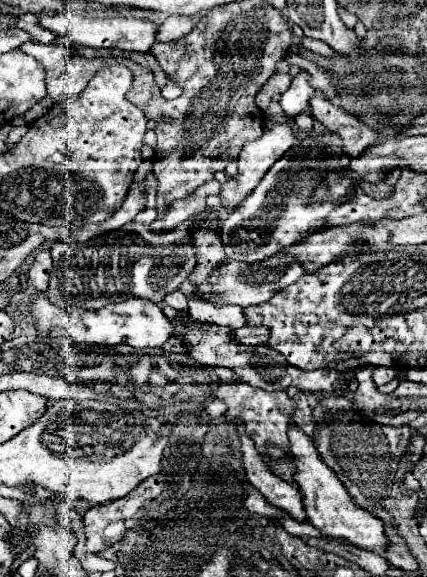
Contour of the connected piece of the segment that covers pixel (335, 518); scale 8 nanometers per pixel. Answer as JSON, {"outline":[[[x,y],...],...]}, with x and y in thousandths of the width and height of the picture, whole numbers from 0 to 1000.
{"outline":[[[686,738],[677,742],[677,766],[681,766],[681,783],[696,804],[691,835],[700,839],[710,853],[710,877],[719,887],[719,901],[738,915],[747,915],[752,925],[803,936],[831,950],[850,950],[869,957],[902,957],[902,943],[911,943],[911,932],[902,929],[902,908],[874,891],[864,891],[859,884],[822,870],[822,860],[813,856],[808,842],[789,832],[785,818],[747,794],[728,759],[705,742]]]}

